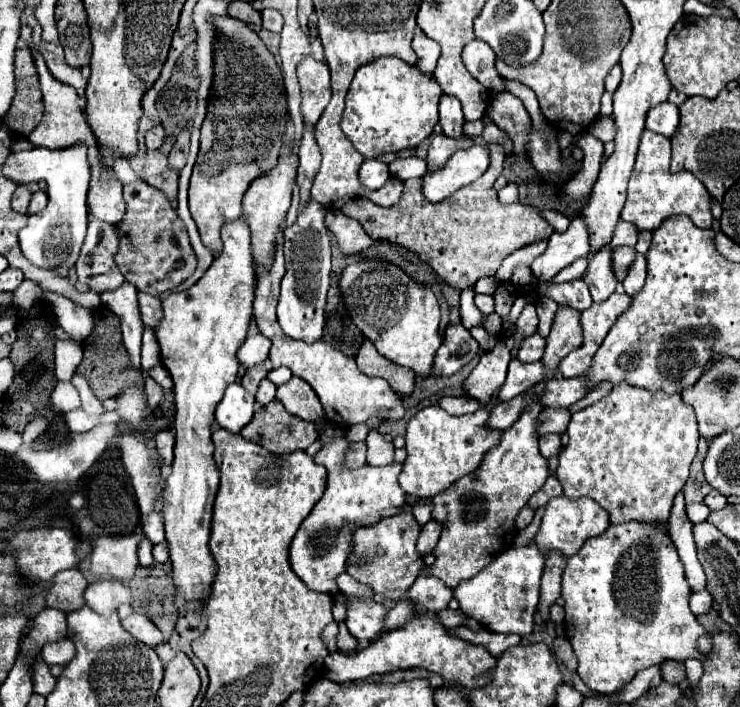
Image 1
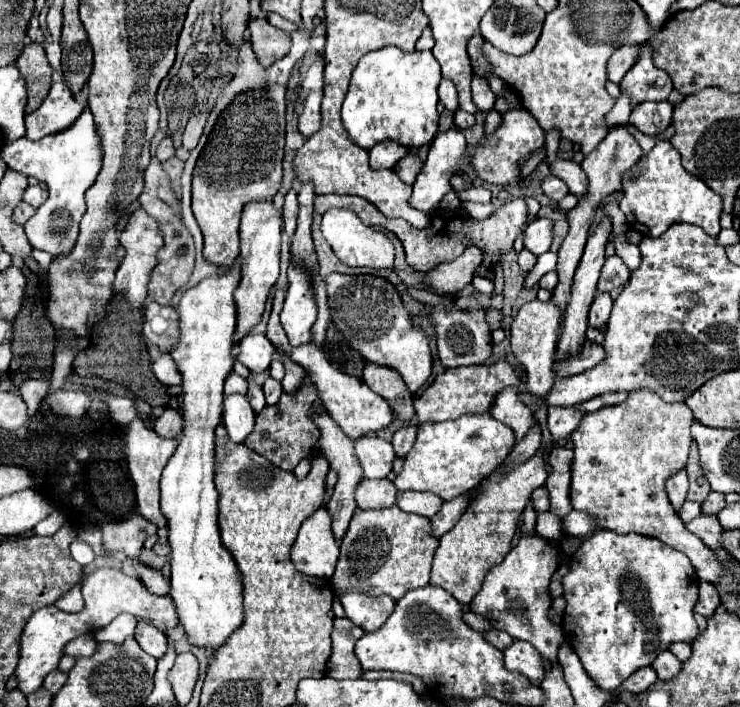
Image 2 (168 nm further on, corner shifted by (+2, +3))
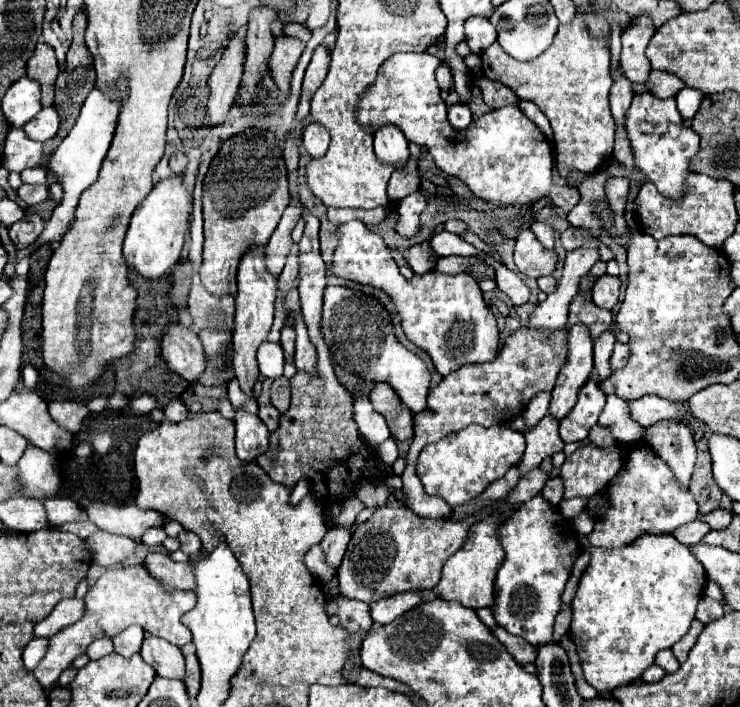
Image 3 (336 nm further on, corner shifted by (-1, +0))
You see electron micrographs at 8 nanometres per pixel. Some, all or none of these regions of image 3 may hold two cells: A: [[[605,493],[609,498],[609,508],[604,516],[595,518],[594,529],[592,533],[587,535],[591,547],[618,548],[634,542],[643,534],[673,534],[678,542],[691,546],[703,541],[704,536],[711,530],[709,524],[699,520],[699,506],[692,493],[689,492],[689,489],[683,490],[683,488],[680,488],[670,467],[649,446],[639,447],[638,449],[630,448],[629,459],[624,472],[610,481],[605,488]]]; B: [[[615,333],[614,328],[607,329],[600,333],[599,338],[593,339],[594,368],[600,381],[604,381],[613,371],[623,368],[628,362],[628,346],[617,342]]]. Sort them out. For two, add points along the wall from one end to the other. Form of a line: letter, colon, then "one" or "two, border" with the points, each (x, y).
A: two, border (698, 519), (688, 521), (676, 527), (670, 533)
B: two, border (616, 341), (609, 359), (610, 367), (613, 370)

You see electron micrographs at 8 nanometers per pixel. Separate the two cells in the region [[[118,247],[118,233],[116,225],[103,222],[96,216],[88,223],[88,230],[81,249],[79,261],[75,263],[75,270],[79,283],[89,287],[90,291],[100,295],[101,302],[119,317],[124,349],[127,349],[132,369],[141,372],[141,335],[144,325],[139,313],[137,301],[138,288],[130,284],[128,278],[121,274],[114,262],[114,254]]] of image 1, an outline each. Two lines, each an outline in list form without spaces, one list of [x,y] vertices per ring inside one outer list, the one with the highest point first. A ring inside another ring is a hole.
[[[94,215],[93,220],[88,223],[79,261],[75,263],[79,283],[99,295],[123,285],[128,278],[121,274],[114,262],[116,247],[116,225],[103,222]]]
[[[127,279],[118,289],[102,292],[101,302],[119,317],[124,349],[127,349],[132,369],[141,372],[141,335],[144,325],[137,301],[138,288]]]

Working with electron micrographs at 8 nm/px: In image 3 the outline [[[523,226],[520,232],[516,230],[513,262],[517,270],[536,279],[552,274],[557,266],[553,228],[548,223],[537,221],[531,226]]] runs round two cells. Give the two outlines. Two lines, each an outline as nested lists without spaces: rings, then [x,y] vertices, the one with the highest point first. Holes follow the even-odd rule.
[[[534,221],[533,224],[528,227],[530,231],[535,234],[542,247],[553,249],[555,237],[553,228],[548,223]]]
[[[527,225],[523,226],[520,232],[519,229],[516,230],[513,262],[517,270],[524,276],[536,279],[552,274],[557,266],[556,252],[542,247],[530,228]]]

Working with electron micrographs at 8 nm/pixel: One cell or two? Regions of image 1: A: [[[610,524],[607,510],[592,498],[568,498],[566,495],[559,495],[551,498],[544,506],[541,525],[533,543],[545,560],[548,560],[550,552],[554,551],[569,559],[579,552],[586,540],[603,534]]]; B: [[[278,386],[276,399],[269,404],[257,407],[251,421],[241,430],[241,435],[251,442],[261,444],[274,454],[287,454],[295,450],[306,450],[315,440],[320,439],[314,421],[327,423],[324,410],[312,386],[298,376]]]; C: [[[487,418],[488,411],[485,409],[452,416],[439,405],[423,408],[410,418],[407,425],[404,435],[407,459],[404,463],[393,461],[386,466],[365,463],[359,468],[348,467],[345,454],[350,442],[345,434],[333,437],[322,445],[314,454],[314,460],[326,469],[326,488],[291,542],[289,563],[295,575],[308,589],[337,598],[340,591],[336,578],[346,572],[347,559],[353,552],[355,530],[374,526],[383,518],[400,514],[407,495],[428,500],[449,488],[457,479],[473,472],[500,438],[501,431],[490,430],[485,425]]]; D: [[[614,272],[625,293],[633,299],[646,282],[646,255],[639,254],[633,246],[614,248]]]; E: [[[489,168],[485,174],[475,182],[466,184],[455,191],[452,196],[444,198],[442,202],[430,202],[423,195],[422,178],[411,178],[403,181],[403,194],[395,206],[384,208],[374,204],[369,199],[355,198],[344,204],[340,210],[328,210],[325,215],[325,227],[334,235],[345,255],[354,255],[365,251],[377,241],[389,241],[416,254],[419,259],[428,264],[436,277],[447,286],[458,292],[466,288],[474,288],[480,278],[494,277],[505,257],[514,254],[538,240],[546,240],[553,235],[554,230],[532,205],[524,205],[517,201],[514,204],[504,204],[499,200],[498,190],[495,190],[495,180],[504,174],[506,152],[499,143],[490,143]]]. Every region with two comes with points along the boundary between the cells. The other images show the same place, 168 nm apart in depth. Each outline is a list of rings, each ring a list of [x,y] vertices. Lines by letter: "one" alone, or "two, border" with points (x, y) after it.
A: one
B: two, border (276, 398), (291, 413), (313, 423)
C: two, border (403, 463), (397, 481), (407, 494)
D: two, border (638, 253), (630, 264), (622, 282)
E: two, border (339, 210), (346, 216), (351, 217), (376, 241)

